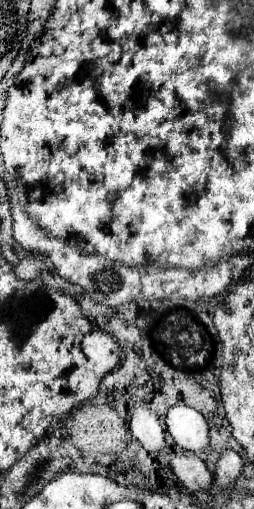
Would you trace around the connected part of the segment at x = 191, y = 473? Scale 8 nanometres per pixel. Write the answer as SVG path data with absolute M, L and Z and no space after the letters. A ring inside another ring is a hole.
M176 454L172 458L172 470L174 474L178 476L178 480L192 492L198 492L198 490L210 490L212 486L212 474L210 470L206 468L204 460L200 460L198 456L190 454Z

